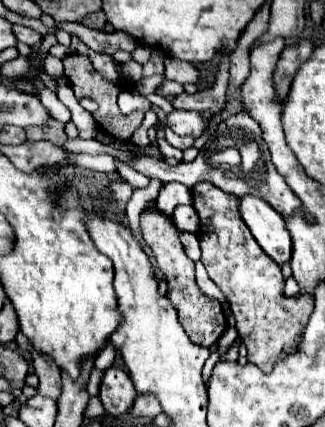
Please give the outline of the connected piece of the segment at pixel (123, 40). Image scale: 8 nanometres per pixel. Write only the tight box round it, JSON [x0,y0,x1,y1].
[59,23,137,55]

